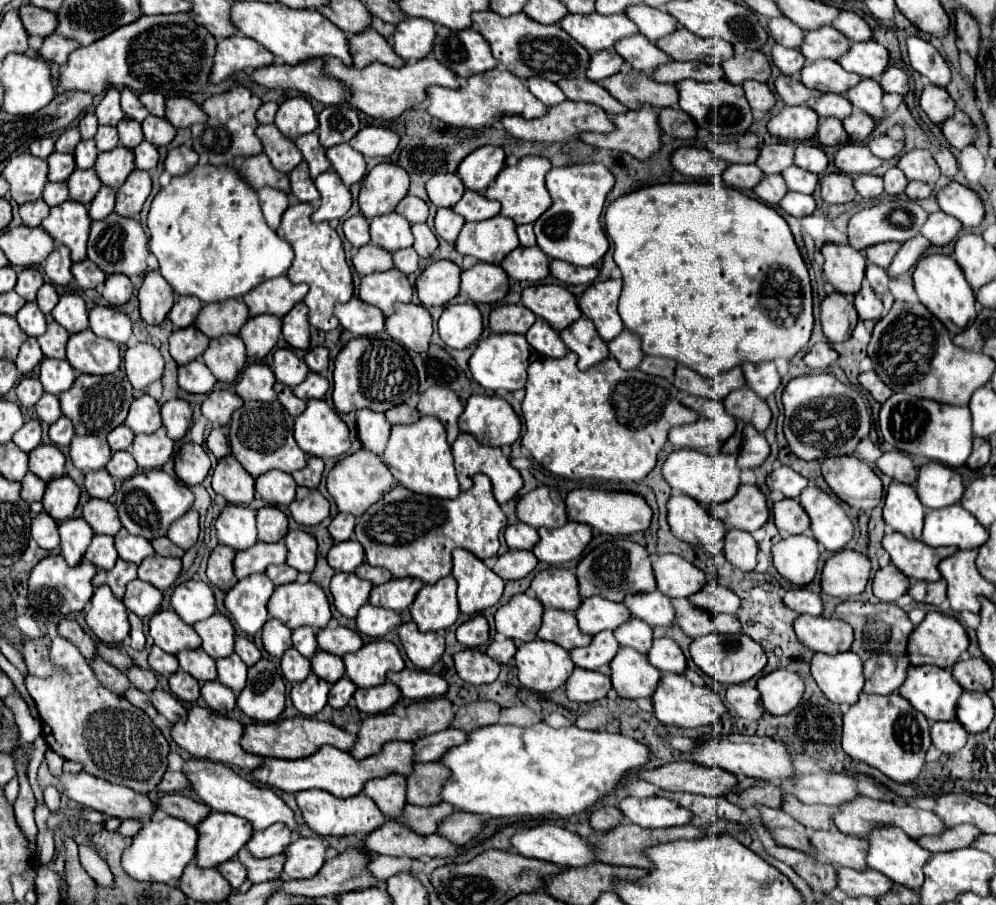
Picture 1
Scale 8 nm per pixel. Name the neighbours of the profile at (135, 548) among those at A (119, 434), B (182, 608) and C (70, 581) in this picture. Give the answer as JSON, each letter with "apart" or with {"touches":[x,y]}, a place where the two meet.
{"A":"apart","B":"apart","C":"apart"}

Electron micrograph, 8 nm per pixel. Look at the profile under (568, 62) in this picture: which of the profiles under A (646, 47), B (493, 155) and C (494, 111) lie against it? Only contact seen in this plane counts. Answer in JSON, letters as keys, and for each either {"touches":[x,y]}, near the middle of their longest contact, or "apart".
{"A":"apart","B":"apart","C":{"touches":[511,73]}}

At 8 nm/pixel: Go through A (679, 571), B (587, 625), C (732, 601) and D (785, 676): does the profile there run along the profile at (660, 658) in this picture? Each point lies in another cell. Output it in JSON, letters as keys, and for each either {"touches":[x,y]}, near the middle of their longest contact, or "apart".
{"A":"apart","B":"apart","C":"apart","D":"apart"}

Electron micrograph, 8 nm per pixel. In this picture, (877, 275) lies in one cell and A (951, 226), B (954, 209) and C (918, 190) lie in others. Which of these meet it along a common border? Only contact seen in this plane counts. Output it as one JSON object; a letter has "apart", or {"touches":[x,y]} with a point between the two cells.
{"A":"apart","B":"apart","C":"apart"}

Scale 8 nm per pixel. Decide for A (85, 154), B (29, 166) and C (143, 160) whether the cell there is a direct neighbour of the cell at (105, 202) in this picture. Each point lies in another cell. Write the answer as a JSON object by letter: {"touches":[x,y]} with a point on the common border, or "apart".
{"A":"apart","B":"apart","C":"apart"}

